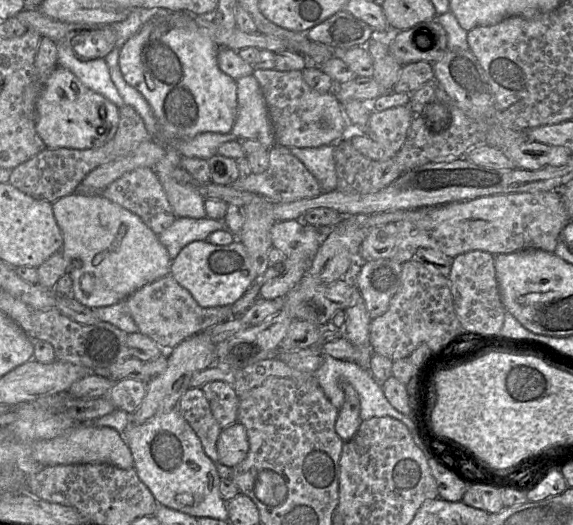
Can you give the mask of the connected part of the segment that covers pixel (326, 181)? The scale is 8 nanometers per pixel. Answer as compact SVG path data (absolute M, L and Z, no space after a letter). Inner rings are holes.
M334 144L319 148L289 148L290 153L296 157L318 181L321 187L321 193L336 189L334 149Z

